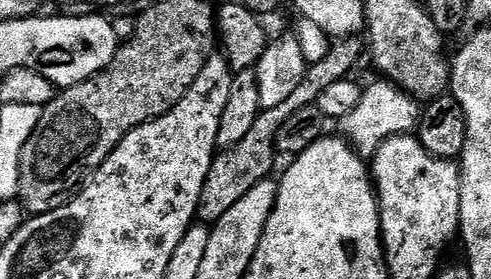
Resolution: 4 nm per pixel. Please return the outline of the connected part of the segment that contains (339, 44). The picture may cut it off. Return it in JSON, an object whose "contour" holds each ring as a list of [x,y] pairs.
{"contour":[[[349,35],[345,39],[335,39],[330,45],[328,54],[319,64],[310,64],[306,69],[306,76],[292,96],[286,102],[281,102],[275,108],[263,109],[258,113],[256,122],[247,135],[234,146],[223,149],[214,157],[208,178],[205,179],[198,203],[197,219],[206,224],[215,224],[222,215],[238,203],[252,188],[267,181],[274,168],[274,156],[277,157],[276,137],[286,120],[302,112],[301,108],[317,105],[320,94],[328,86],[345,81],[350,71],[358,64],[358,59],[364,56],[364,44],[357,35]]]}

